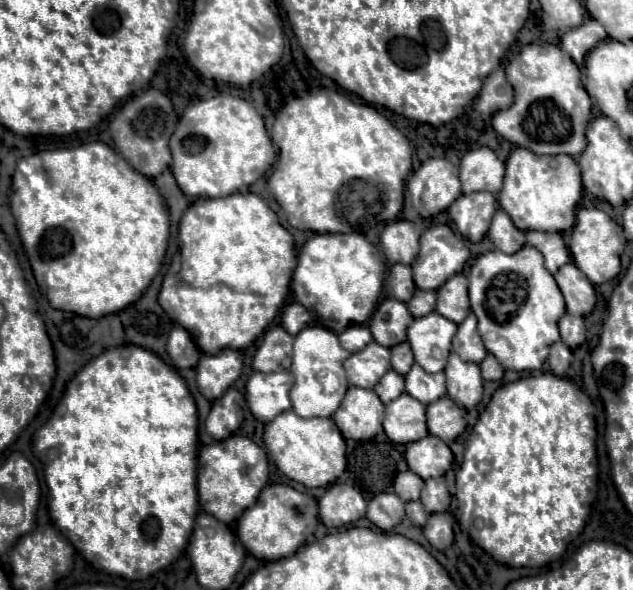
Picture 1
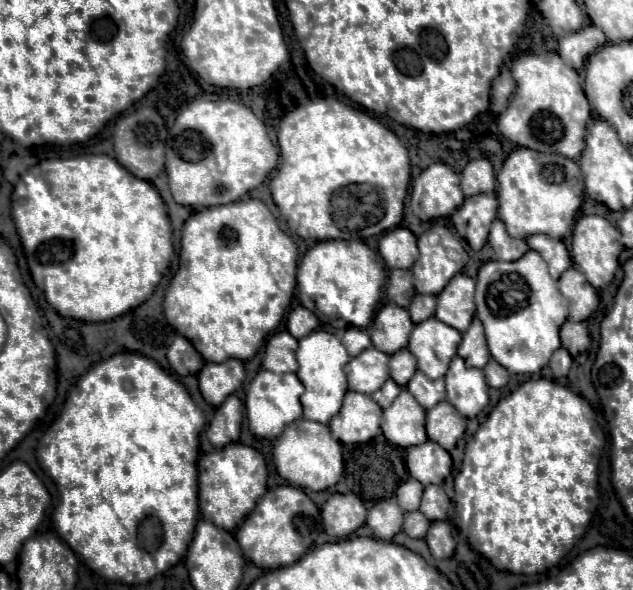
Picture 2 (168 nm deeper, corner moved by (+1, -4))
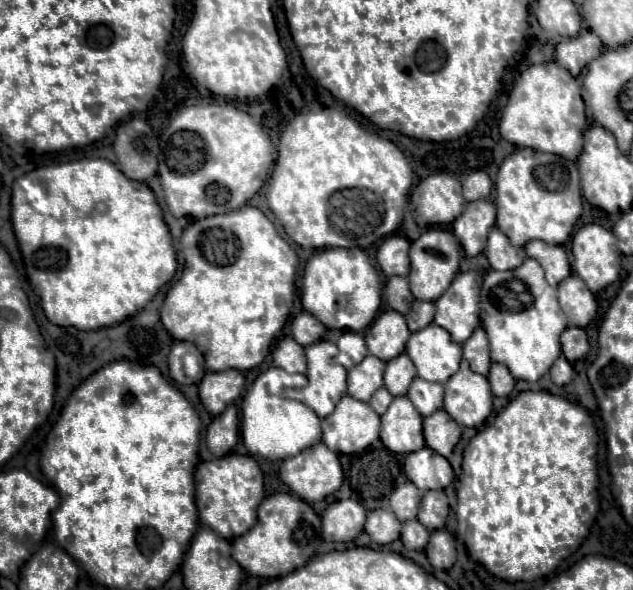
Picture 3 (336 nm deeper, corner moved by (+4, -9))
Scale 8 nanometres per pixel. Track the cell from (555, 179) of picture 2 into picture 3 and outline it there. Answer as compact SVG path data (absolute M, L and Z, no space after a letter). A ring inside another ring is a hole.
M517 149L497 173L495 181L497 227L509 237L511 245L523 247L527 241L541 239L551 245L563 245L583 211L579 171L573 161L535 149Z

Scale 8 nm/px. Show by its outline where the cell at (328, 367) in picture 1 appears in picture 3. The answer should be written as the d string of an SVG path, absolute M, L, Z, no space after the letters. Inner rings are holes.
M317 341L305 347L305 353L309 363L309 383L295 393L295 399L309 405L323 419L333 413L337 401L347 393L347 371L343 365L333 361L339 349L331 341Z

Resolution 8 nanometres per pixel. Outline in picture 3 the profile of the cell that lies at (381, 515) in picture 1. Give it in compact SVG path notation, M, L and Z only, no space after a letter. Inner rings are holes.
M375 509L367 515L365 533L371 537L371 541L375 541L379 545L389 545L399 539L401 523L397 521L397 517L393 517L391 511Z

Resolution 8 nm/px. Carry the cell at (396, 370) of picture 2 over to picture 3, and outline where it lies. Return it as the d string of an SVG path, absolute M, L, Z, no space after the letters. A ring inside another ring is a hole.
M405 353L395 357L393 361L387 361L383 379L385 379L385 387L391 395L405 395L413 377L415 377L415 365Z

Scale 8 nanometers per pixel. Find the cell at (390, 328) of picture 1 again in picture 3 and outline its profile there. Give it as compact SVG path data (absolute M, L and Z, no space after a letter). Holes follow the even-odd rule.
M389 309L381 313L365 331L365 345L371 355L391 361L393 357L401 355L405 351L405 343L409 339L411 331L407 329L407 323L401 313Z

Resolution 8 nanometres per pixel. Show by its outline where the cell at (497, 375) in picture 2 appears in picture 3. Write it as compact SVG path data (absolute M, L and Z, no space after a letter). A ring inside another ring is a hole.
M493 363L491 365L491 373L487 375L487 379L491 383L493 395L497 395L497 397L507 397L515 387L515 377L501 363Z

